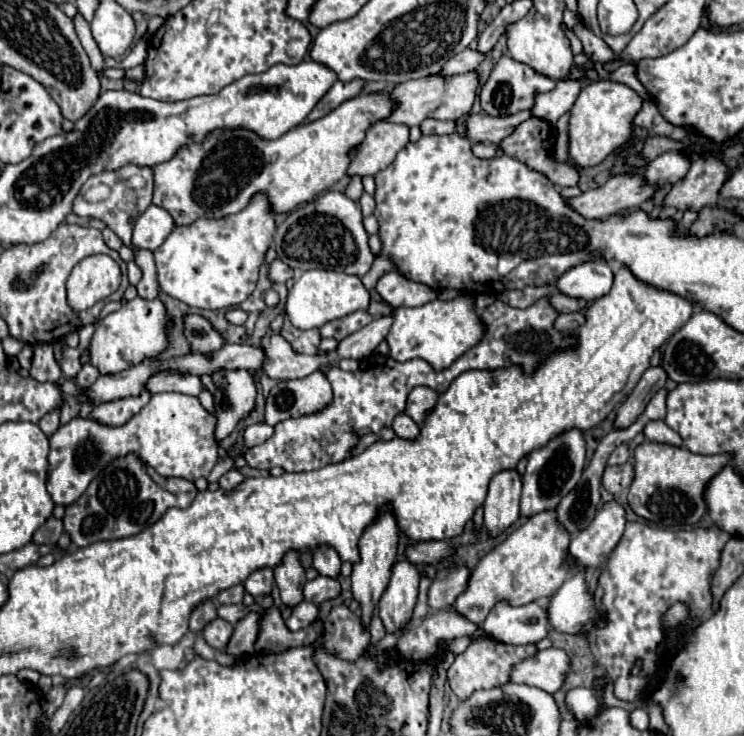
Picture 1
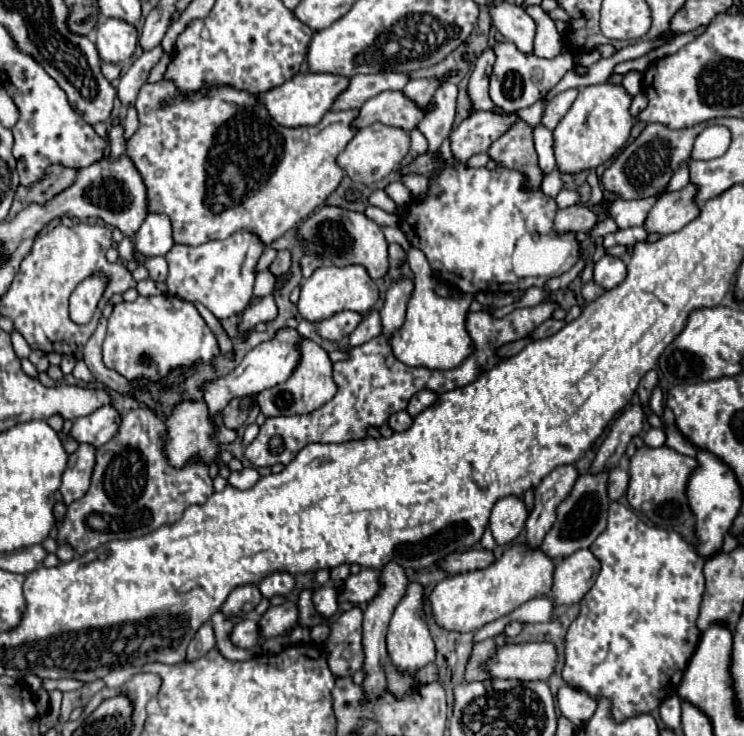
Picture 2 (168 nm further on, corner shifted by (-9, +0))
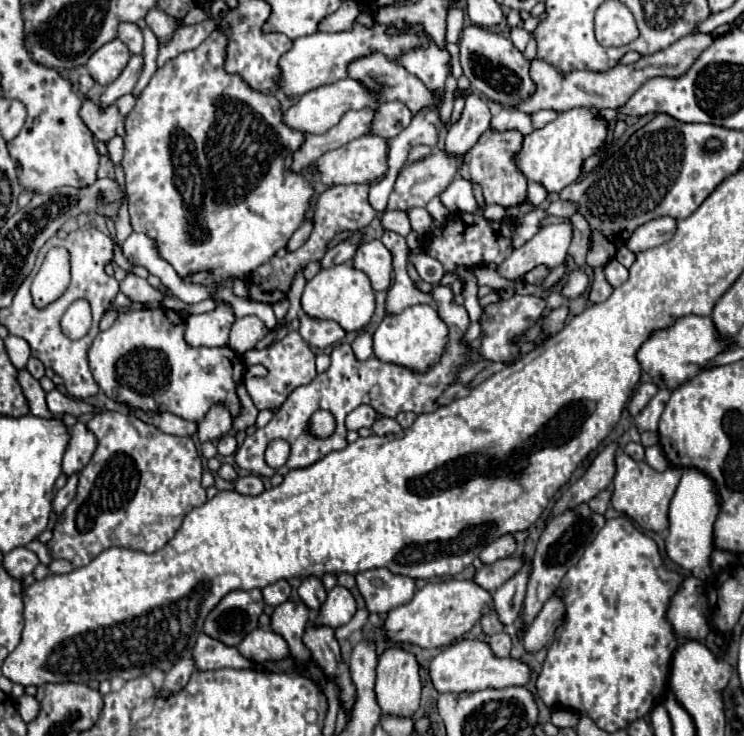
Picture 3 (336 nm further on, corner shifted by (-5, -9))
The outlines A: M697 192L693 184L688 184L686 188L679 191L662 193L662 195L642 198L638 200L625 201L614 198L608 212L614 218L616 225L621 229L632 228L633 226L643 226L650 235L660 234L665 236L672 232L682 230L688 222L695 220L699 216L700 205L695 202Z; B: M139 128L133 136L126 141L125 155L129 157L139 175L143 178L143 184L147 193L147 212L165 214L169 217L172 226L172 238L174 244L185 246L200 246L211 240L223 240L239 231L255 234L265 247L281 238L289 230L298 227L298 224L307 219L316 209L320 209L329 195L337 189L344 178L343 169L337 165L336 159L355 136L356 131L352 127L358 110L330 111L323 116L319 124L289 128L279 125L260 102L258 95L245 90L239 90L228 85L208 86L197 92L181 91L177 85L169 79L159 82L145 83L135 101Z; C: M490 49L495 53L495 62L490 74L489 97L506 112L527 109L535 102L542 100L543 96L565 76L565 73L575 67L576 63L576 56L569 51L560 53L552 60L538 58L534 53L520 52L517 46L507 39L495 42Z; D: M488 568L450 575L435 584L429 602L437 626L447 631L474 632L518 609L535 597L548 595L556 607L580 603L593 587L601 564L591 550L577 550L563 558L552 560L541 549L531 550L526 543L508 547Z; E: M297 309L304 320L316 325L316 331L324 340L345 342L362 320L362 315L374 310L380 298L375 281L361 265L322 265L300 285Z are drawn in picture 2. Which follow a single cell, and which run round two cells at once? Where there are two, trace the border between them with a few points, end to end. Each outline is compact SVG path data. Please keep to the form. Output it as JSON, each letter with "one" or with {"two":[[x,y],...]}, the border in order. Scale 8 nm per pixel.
{"A":{"two":[[660,195],[644,217],[643,225]]},"B":"one","C":"one","D":{"two":[[556,561],[552,578],[549,595]]},"E":{"two":[[362,314],[345,309],[333,313],[315,324]]}}

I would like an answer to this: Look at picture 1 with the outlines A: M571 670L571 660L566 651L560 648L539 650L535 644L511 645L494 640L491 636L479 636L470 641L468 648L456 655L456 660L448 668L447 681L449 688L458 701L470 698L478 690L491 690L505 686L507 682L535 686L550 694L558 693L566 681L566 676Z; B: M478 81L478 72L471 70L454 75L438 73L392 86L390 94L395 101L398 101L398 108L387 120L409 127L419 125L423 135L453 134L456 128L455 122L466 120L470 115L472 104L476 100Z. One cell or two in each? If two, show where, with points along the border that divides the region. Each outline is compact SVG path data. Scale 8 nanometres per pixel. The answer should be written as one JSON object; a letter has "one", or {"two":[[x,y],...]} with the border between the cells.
{"A":{"two":[[539,651],[523,658],[510,671],[510,680]]},"B":{"two":[[455,121],[426,118],[418,124]]}}

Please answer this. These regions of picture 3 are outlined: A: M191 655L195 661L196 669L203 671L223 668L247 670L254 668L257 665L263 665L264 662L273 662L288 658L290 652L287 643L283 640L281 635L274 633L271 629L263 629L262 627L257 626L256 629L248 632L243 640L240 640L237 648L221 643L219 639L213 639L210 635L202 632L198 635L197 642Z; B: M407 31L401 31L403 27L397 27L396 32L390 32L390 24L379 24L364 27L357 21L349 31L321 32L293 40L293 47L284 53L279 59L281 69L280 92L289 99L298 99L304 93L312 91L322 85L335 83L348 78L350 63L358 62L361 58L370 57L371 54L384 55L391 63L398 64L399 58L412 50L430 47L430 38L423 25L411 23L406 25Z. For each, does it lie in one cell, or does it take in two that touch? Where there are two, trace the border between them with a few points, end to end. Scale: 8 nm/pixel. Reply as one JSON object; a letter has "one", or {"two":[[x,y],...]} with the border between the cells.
{"A":{"two":[[237,648],[244,658],[248,658],[256,665]]},"B":"one"}

